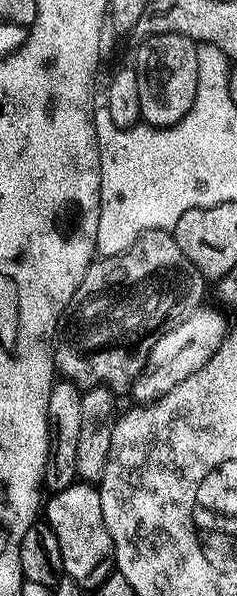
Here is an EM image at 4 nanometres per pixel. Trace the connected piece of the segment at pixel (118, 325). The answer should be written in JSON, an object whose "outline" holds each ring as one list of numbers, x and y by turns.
{"outline":[[171,230,141,231,140,236,138,236,123,253,120,255,105,255,97,258,90,265,86,277,82,277,82,285,78,285,78,289,74,293,70,305,64,311,62,320,64,328,59,332,58,342,54,347,56,352,57,372,59,372,67,382,75,383,76,386,81,389,105,385,111,387,113,392,116,393,121,393,120,391,127,392,129,388,131,388,132,380,137,379,141,369,146,365,150,349,154,349,154,345,158,345,158,341,163,335,170,333,170,329,178,329,178,325,182,325,182,321,186,321,186,317,193,315,201,304,203,304,200,302,204,299,204,283,206,284,205,275,195,267,190,261,190,257,186,257,186,253,182,253,182,249,178,249,178,241]]}

